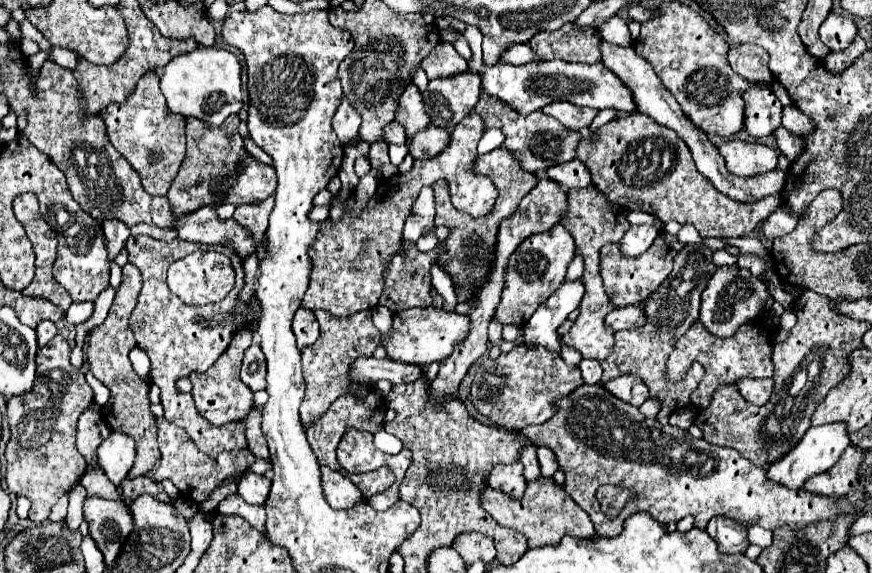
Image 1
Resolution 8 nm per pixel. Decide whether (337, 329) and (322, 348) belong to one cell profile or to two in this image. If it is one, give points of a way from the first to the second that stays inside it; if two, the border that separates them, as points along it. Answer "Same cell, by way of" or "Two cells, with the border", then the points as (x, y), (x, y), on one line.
Same cell, by way of (330, 337)

